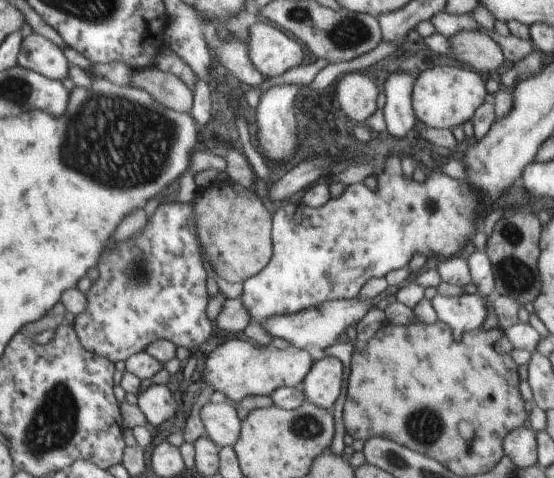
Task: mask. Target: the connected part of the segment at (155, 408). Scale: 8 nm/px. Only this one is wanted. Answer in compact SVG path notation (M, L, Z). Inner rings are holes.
M153 384L138 398L139 409L151 425L159 426L176 414L178 404L167 386Z

